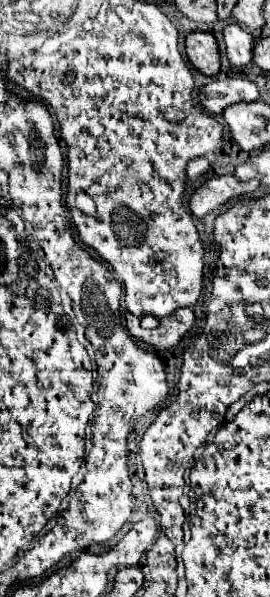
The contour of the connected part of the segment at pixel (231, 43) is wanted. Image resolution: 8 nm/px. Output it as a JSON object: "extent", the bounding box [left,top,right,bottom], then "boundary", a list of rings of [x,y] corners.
{"extent":[224,24,254,66],"boundary":[[[238,24],[224,28],[224,42],[226,42],[226,56],[232,66],[246,66],[252,64],[254,58],[254,36],[240,28]]]}

